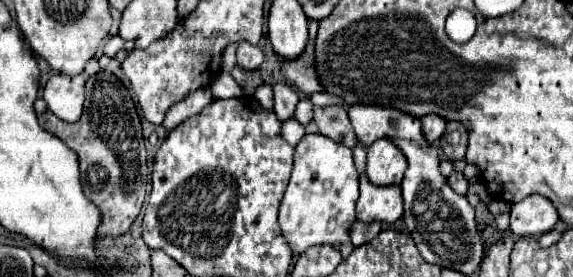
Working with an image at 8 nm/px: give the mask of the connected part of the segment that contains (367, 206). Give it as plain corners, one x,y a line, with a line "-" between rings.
366,173
360,175
360,199
356,203
356,219
362,223
394,223
402,217
402,195
398,185
388,185
388,187
376,187
368,181

